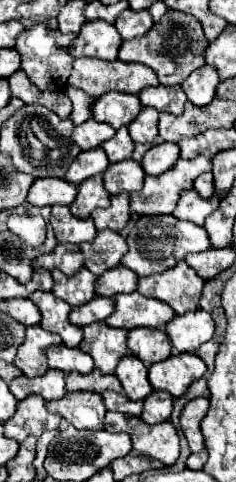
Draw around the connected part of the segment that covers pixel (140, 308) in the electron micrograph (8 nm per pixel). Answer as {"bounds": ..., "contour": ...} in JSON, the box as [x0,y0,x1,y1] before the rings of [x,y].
{"bounds":[105,294,175,330],"contour":[[[135,294],[115,296],[115,312],[105,320],[107,326],[133,330],[133,328],[165,328],[175,318],[175,312],[165,302],[143,298]]]}

